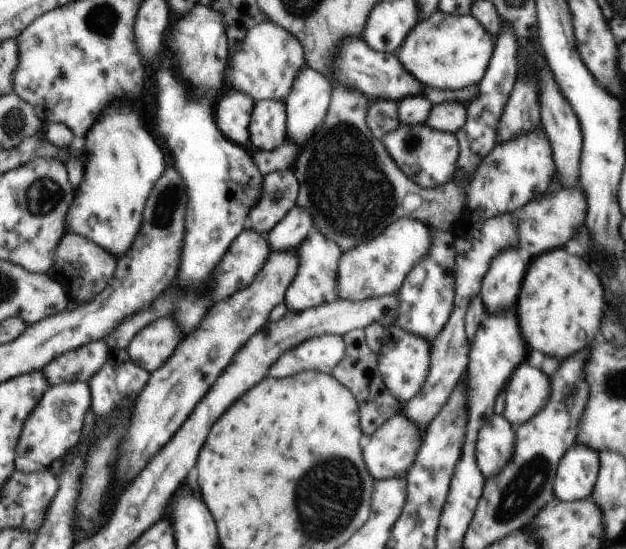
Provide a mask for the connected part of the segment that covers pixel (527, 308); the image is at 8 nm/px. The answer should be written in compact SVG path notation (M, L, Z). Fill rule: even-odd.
M554 249L530 263L518 297L520 331L530 349L562 361L594 341L600 333L604 313L606 299L602 281L586 259L570 255L564 249Z

